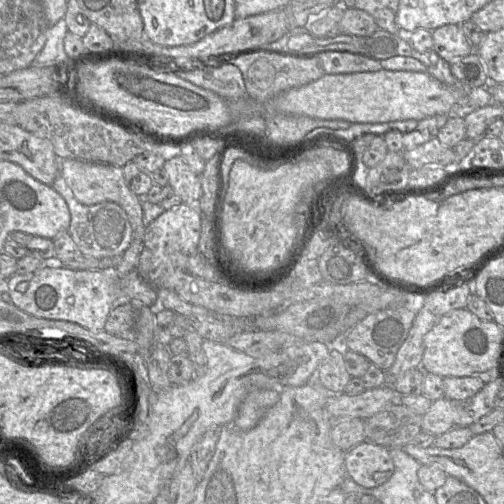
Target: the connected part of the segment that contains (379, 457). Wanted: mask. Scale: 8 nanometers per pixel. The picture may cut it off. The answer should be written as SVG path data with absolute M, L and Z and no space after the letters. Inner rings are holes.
M365 440L346 452L345 469L358 485L375 488L389 480L394 464L388 448Z

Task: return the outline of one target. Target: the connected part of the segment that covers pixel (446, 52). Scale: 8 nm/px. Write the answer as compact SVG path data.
M456 24L436 28L432 31L432 40L432 49L448 63L453 63L474 52L474 47Z

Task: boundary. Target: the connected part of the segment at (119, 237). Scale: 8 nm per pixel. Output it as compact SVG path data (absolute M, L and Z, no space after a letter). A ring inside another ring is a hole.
M61 174L55 178L52 188L64 198L68 205L71 215L68 233L82 254L93 258L121 257L133 241L132 226L124 209L111 201L94 205L80 203Z

